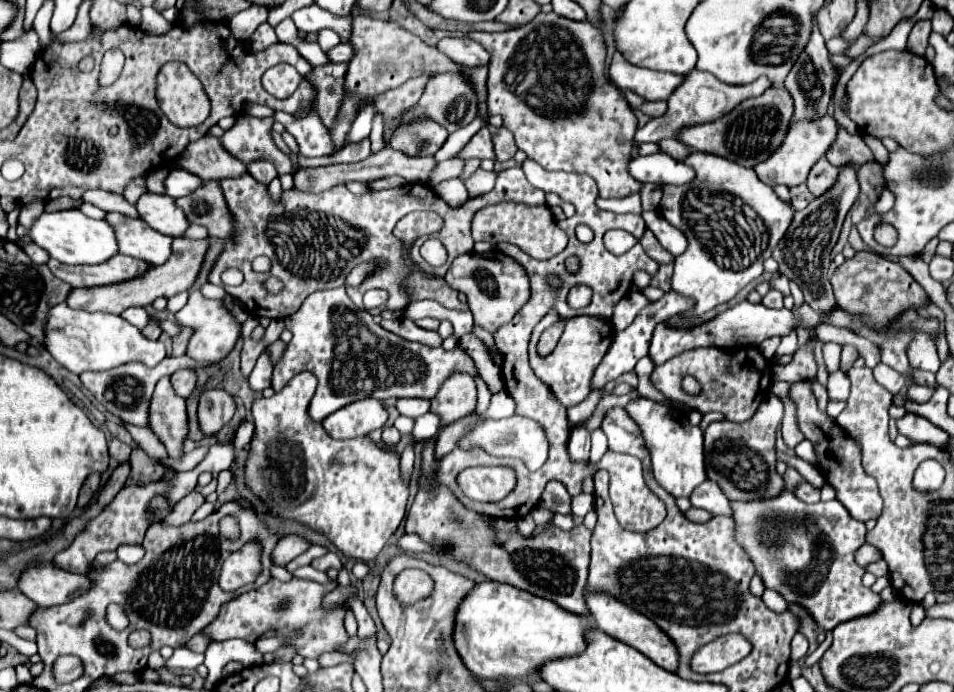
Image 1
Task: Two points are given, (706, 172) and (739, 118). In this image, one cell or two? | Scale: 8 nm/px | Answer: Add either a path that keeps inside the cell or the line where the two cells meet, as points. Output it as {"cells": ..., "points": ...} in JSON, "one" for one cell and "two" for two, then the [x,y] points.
{"cells":"two","points":[[694,151],[715,154],[715,156],[727,158],[727,160],[732,160],[741,166],[754,168]]}

